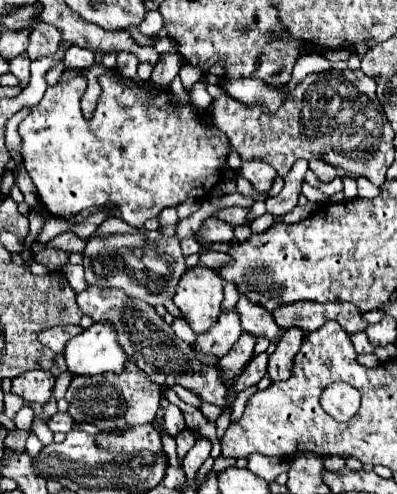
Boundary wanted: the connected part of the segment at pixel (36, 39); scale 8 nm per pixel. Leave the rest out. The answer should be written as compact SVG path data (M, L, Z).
M38 21L38 25L34 25L34 29L30 33L30 43L28 43L28 49L26 49L26 53L30 55L30 61L52 55L58 49L60 39L62 39L60 29L56 29L50 23Z

